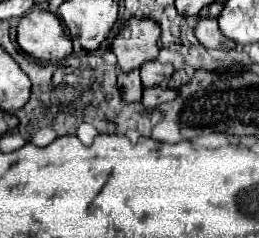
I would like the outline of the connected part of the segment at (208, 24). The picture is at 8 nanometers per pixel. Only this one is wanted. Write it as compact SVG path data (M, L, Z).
M200 18L198 26L196 26L196 38L206 48L224 48L224 50L236 48L236 44L232 40L226 40L226 36L222 36L216 18Z

